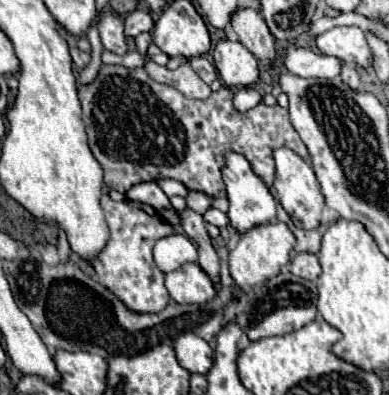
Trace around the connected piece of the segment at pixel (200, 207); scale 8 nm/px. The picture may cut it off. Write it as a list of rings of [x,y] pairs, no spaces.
[[[189,191],[187,195],[187,207],[191,207],[197,213],[205,213],[211,207],[211,197],[201,191]]]

